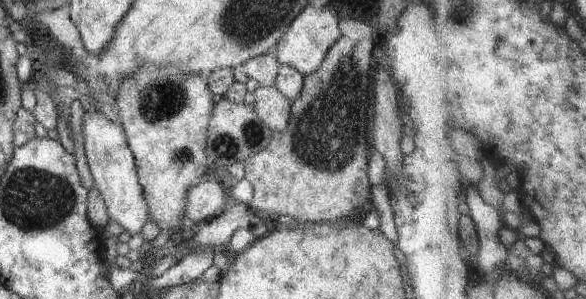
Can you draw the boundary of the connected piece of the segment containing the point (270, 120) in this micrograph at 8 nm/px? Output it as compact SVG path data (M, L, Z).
M259 86L253 93L255 113L272 132L284 132L290 122L291 102L275 87Z

